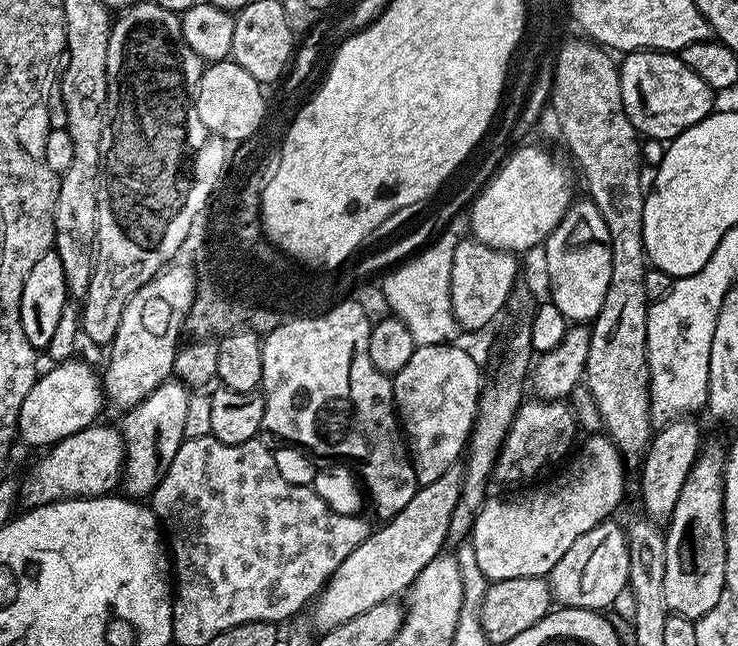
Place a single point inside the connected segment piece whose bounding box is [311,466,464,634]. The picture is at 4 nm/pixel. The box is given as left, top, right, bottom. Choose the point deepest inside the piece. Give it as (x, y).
(386, 563)

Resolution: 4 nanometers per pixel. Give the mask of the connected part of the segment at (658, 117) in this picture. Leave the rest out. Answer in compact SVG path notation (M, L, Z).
M630 52L627 53L619 61L618 64L620 70L620 85L622 86L622 106L626 110L626 114L630 118L630 122L635 126L637 133L641 137L650 140L662 140L665 142L671 142L678 134L682 134L690 126L694 126L698 122L702 122L702 118L706 118L708 113L713 111L714 104L712 104L712 96L714 96L713 89L706 86L706 82L702 82L702 78L698 78L698 74L694 74L694 70L690 70L690 66L686 66L680 61L679 55L671 52Z

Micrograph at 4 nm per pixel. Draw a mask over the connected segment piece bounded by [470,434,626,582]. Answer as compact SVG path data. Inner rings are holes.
M599 435L590 437L584 445L581 443L580 453L578 448L575 455L548 478L553 480L545 479L535 486L509 491L512 492L509 496L489 495L485 499L472 524L470 542L474 546L474 558L478 558L478 570L482 570L488 581L547 577L558 558L562 558L586 530L594 530L594 526L613 515L612 511L624 496L626 461L609 436Z

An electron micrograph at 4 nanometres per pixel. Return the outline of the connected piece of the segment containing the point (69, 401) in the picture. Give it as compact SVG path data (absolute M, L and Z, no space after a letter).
M78 359L57 363L45 376L44 373L37 375L34 386L30 386L30 394L22 401L16 423L19 439L24 439L30 447L47 450L59 444L62 438L70 438L70 434L78 434L78 430L89 428L101 419L100 411L106 408L101 377L97 369L95 372Z

